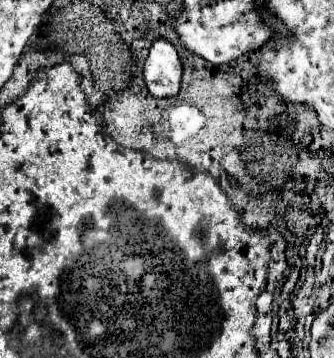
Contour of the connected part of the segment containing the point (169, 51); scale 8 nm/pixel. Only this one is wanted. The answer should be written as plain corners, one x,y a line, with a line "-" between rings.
157,39
151,45
143,65
143,79
149,93
157,99
175,97
179,93
181,71
183,67
177,49
169,41

